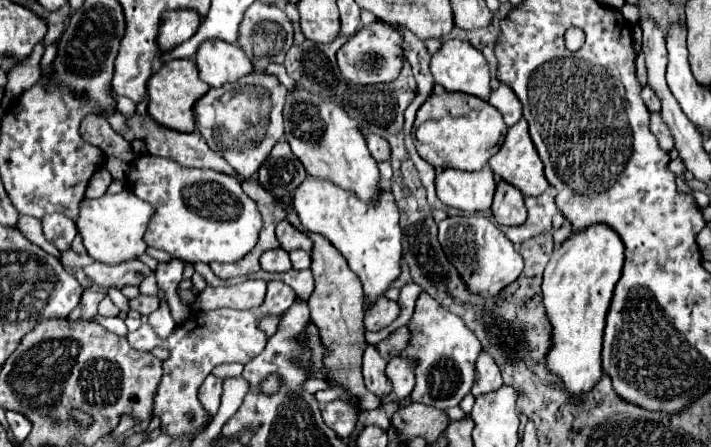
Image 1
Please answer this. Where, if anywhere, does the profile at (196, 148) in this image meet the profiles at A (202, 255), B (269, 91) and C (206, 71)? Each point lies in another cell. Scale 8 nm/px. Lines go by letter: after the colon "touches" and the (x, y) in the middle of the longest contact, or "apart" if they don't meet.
A: touches (196, 167)
B: touches (220, 155)
C: apart

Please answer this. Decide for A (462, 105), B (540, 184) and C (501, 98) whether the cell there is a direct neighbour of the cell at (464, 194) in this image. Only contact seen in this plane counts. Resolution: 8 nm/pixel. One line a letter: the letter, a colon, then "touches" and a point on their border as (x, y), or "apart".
A: touches (462, 169)
B: touches (491, 169)
C: apart

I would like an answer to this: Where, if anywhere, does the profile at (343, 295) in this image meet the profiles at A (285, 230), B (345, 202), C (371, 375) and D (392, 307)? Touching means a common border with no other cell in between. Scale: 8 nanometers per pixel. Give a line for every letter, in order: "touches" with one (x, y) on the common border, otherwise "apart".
A: touches (311, 241)
B: touches (347, 263)
C: touches (362, 376)
D: touches (362, 320)

